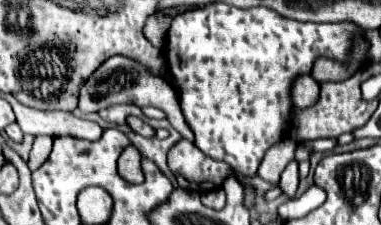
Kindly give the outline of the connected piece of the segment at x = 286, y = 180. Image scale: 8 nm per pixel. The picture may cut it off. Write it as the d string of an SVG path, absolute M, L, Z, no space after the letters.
M293 158L293 160L287 164L287 168L283 170L281 180L279 180L279 186L283 188L283 192L285 192L289 198L294 197L297 191L297 184L299 184L299 180L297 180L297 174L299 174L297 164L299 164L299 162Z

